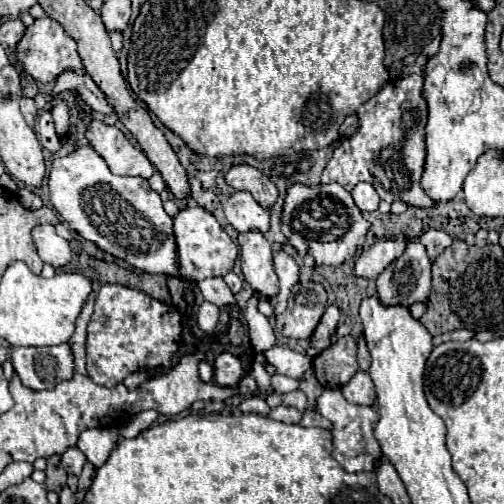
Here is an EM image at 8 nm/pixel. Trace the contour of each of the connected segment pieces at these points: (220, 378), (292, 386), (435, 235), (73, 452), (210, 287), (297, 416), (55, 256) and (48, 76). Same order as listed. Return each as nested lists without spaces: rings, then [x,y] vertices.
[[[222,353],[214,359],[214,381],[218,385],[236,387],[236,383],[240,381],[240,375],[244,375],[244,371],[240,361],[234,355]]]
[[[274,375],[272,387],[276,393],[290,393],[290,391],[296,391],[300,387],[300,381],[292,379],[292,377],[284,377],[284,375]]]
[[[438,229],[424,231],[418,241],[428,249],[430,259],[436,259],[436,255],[440,255],[440,251],[444,251],[446,247],[452,245],[452,237],[448,233],[444,233],[444,231],[438,231]]]
[[[68,447],[64,453],[62,453],[62,459],[60,459],[62,467],[66,469],[66,473],[74,473],[74,475],[80,475],[84,463],[86,463],[86,457],[84,453],[78,449],[78,447]]]
[[[222,277],[202,279],[202,281],[198,281],[198,287],[200,287],[204,299],[214,303],[214,305],[218,305],[218,307],[234,303],[234,293],[228,289],[228,285],[224,283]]]
[[[278,405],[276,409],[270,411],[268,417],[276,419],[276,421],[282,421],[282,423],[300,423],[300,419],[302,419],[302,411],[298,411],[296,407]]]
[[[44,223],[44,225],[36,225],[32,229],[32,237],[38,249],[38,255],[44,263],[50,263],[52,267],[62,267],[72,259],[68,241],[58,237],[54,227]]]
[[[52,17],[34,19],[34,23],[26,27],[22,39],[16,45],[16,59],[22,63],[24,71],[30,77],[34,77],[38,83],[50,83],[64,71],[74,71],[78,75],[86,73],[82,59],[78,57],[78,51],[76,51],[76,41]]]

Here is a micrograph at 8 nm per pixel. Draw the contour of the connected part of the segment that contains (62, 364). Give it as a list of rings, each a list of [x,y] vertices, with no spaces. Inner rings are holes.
[[[68,343],[54,347],[16,347],[12,351],[12,363],[22,383],[36,391],[52,389],[56,383],[74,375]]]

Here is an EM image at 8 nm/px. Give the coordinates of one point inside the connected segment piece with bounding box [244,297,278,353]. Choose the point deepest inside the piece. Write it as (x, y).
(262, 337)

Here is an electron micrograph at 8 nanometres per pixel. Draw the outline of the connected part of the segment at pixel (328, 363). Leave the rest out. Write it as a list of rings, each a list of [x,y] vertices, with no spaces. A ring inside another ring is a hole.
[[[346,335],[312,359],[312,371],[322,387],[340,389],[358,371],[356,341]]]

